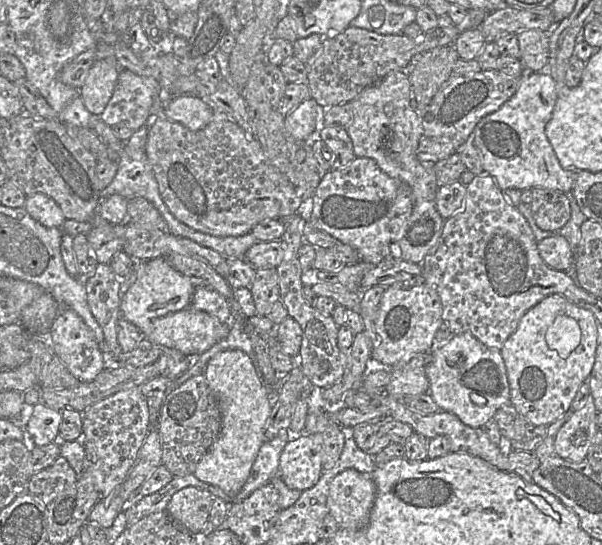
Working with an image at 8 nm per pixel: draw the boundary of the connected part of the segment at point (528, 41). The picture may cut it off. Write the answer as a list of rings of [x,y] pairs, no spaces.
[[[529,29],[520,31],[516,35],[524,69],[528,72],[543,69],[549,55],[549,34],[540,29]]]

